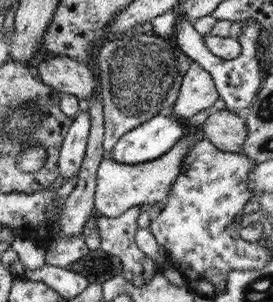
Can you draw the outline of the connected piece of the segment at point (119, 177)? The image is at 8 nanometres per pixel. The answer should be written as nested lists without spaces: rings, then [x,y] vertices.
[[[199,126],[186,128],[173,148],[169,148],[165,154],[149,162],[126,165],[113,159],[102,159],[95,175],[93,214],[99,217],[116,218],[133,205],[159,203],[164,205],[168,199],[168,190],[180,173],[186,148],[201,141],[203,135]]]

